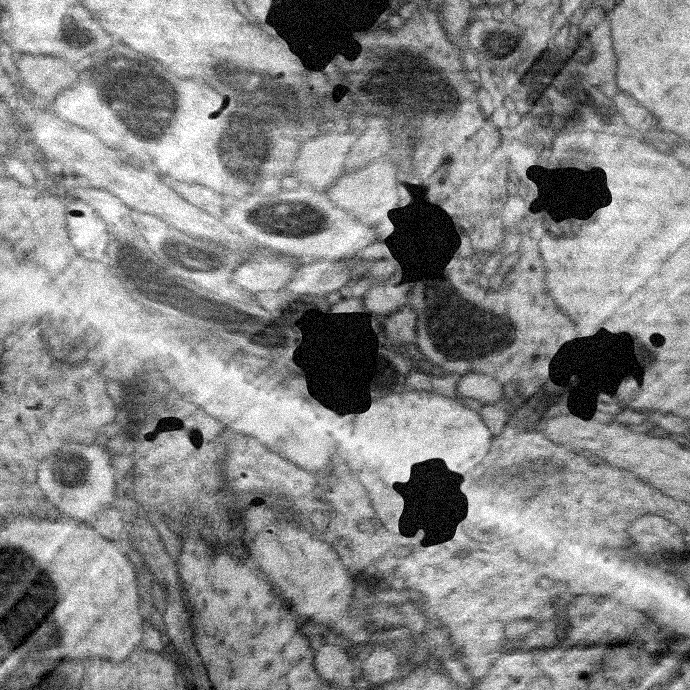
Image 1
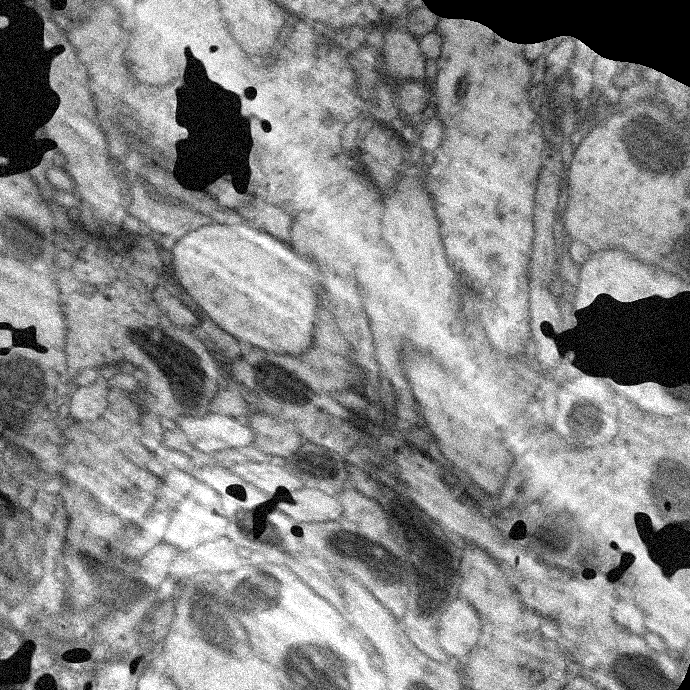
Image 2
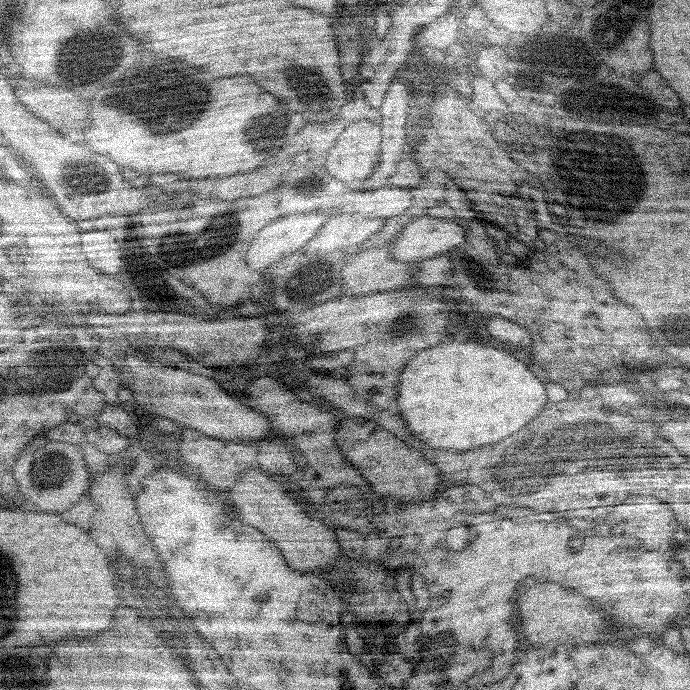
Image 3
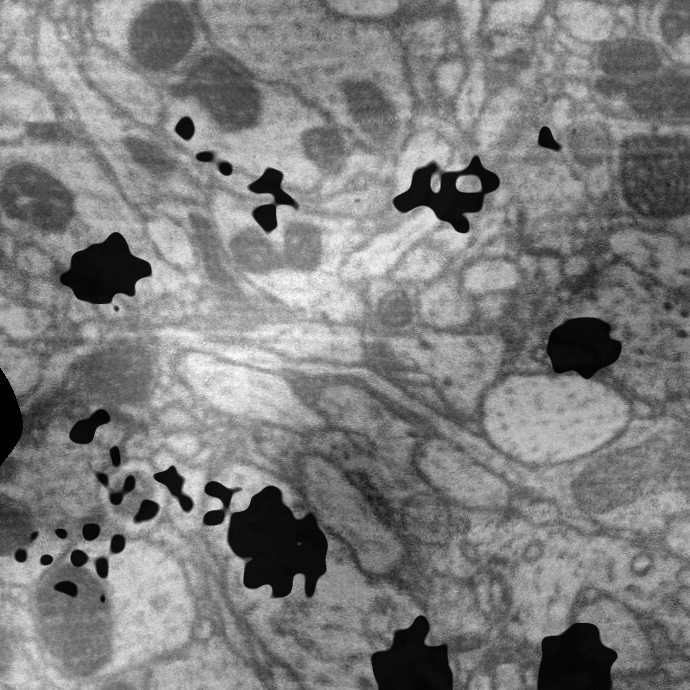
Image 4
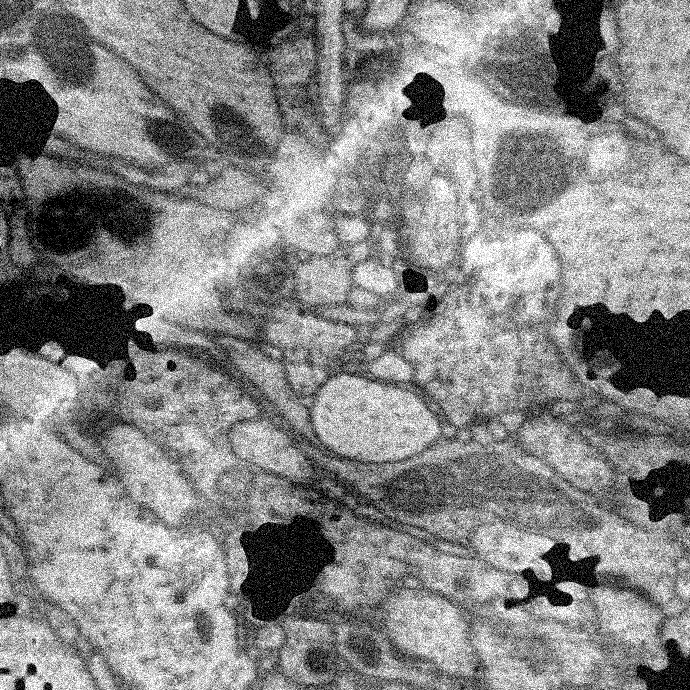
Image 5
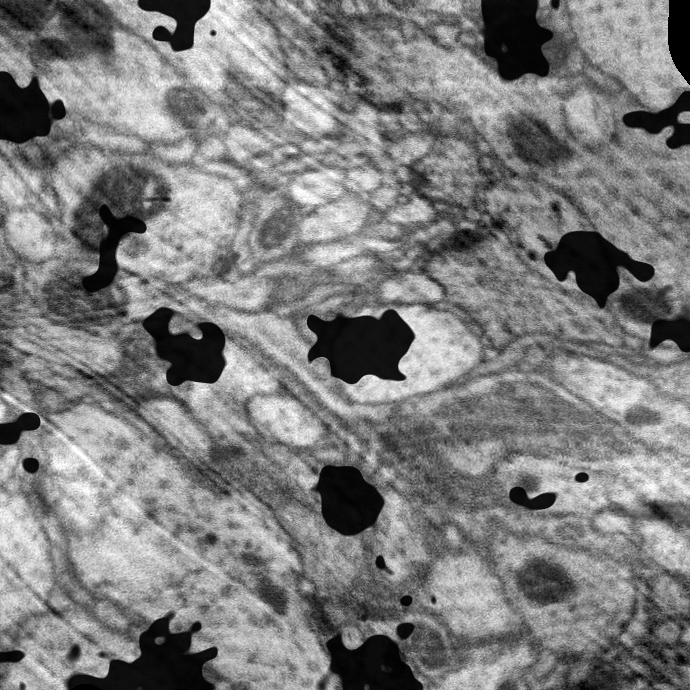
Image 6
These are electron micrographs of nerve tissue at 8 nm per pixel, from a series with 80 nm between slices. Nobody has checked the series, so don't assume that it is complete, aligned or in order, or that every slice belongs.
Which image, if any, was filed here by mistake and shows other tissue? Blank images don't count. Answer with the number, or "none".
none

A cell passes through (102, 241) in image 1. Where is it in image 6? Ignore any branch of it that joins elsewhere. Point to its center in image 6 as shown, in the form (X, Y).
(30, 235)

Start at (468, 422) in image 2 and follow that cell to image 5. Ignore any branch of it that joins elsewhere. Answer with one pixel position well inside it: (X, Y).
(35, 387)

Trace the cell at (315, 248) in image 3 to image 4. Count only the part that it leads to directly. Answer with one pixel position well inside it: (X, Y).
(425, 262)

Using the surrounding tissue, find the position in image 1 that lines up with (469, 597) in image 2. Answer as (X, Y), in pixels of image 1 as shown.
(96, 256)

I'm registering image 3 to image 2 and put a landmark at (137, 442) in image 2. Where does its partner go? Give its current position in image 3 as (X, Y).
(462, 192)

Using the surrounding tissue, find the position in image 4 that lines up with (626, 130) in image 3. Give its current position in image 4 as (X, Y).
(686, 131)

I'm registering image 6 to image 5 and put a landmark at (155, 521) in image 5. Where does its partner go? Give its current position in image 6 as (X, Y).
(207, 502)

